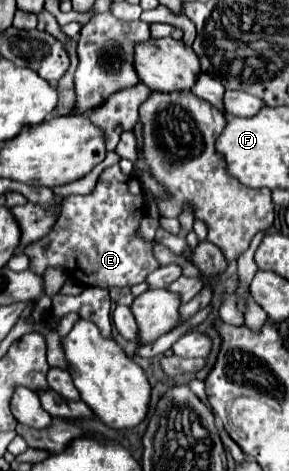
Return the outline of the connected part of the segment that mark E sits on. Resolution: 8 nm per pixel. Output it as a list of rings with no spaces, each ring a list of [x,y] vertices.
[[[119,165],[107,167],[105,173],[101,173],[97,187],[89,195],[71,195],[63,199],[61,215],[55,223],[55,227],[41,237],[39,241],[29,243],[23,253],[29,257],[29,271],[43,275],[47,267],[63,269],[67,277],[75,277],[85,285],[91,287],[131,287],[137,283],[143,283],[145,277],[159,267],[159,261],[153,255],[153,243],[143,241],[137,237],[139,223],[145,217],[145,199],[141,191],[141,183],[137,177],[127,177],[119,171]]]

